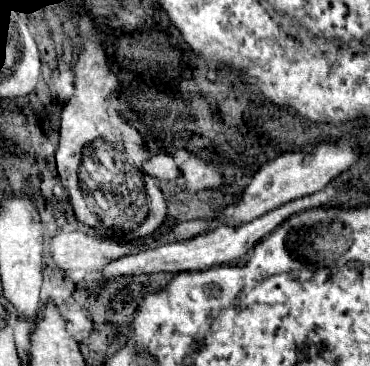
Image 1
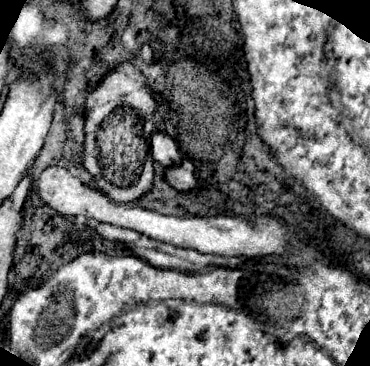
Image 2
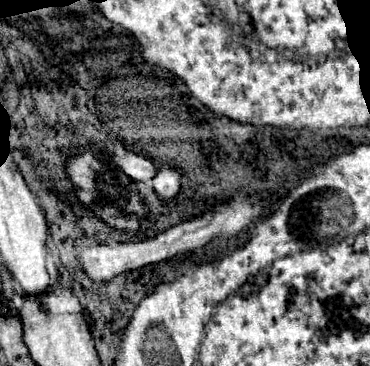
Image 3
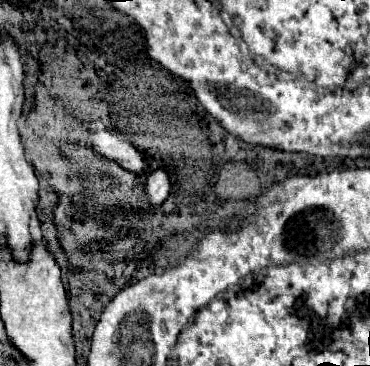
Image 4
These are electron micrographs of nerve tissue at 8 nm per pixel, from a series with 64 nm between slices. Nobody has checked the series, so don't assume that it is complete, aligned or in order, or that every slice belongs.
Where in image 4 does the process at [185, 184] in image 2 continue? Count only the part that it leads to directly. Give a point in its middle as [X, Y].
[159, 184]

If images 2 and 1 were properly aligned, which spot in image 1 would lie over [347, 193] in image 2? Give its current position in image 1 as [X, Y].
[330, 110]

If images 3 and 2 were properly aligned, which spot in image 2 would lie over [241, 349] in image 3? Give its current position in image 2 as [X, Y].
[127, 348]

